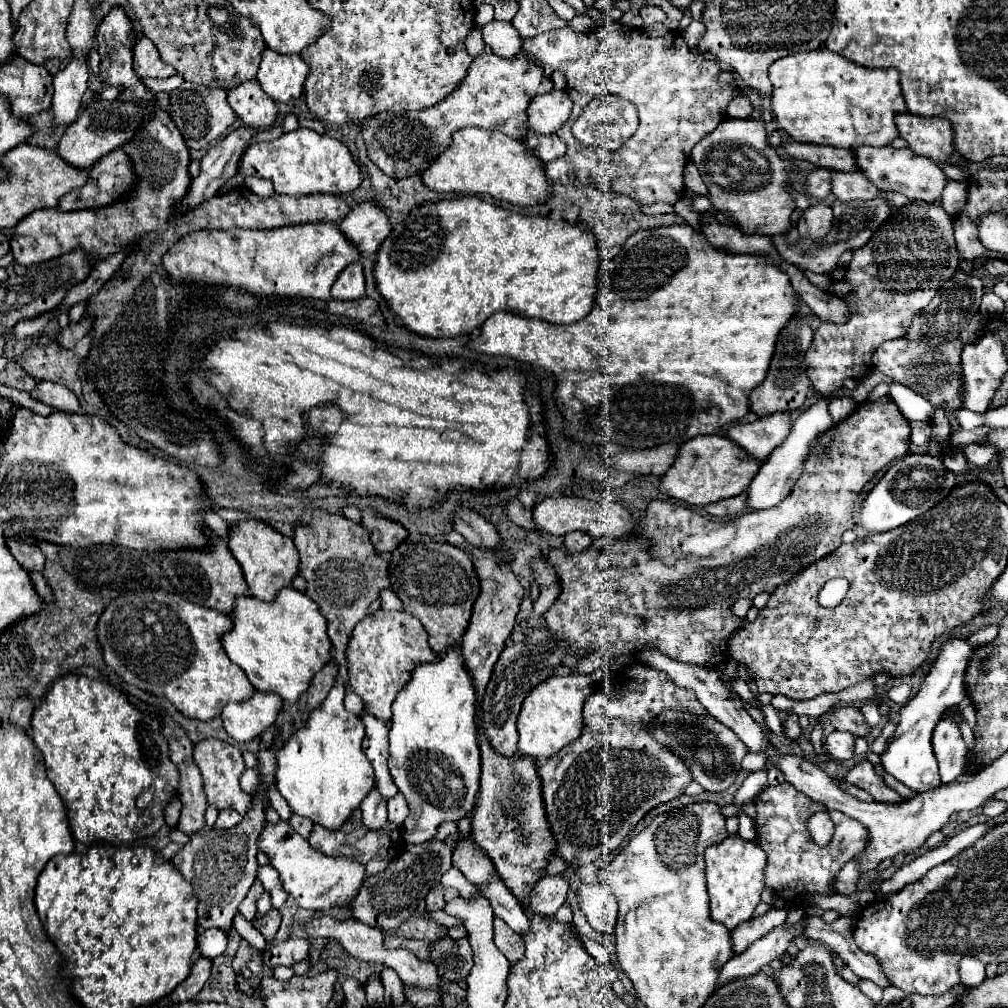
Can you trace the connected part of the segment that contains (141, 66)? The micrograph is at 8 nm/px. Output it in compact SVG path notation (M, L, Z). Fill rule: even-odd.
M140 38L134 44L134 70L140 78L144 76L156 76L156 78L166 78L176 74L176 70L160 60L160 54L150 38Z

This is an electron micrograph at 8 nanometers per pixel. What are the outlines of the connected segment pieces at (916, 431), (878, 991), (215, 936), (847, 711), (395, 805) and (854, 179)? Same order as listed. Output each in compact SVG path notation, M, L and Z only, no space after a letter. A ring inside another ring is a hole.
M912 422L912 442L922 446L922 444L928 444L930 440L930 422L922 424L922 422Z
M860 980L860 982L858 982L858 988L860 988L868 998L872 998L874 1002L880 1002L880 1000L882 1000L882 988L880 988L880 986L874 986L874 982Z
M216 928L204 930L204 932L198 936L198 940L196 940L196 946L198 946L200 956L210 958L210 960L214 960L216 956L220 956L220 954L226 950L226 944L228 944L226 932L216 930Z
M852 706L834 708L834 712L830 714L830 724L836 730L846 730L846 732L852 732L854 736L864 736L864 738L870 736L870 732L872 732L872 728L862 718L862 712Z
M398 792L394 798L388 800L388 822L400 826L408 816L408 804L406 798L402 798L402 794Z
M832 170L832 182L834 182L834 196L842 202L852 200L872 200L882 196L882 190L878 190L874 184L868 182L868 178L862 172L836 172Z

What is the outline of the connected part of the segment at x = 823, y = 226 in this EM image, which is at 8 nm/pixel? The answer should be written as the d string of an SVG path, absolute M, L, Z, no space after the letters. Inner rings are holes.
M818 202L804 210L802 218L798 220L798 232L804 238L824 238L826 232L830 232L834 214L832 208L824 202Z

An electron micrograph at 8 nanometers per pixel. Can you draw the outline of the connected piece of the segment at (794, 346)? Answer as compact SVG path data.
M798 316L794 322L790 322L780 332L768 376L758 388L754 388L750 392L750 410L756 416L764 418L764 416L770 416L774 412L792 412L804 404L806 394L812 386L808 376L806 376L806 366L804 366L804 354L806 354L810 342L812 342L812 328L806 322L806 318L802 318L802 316Z

